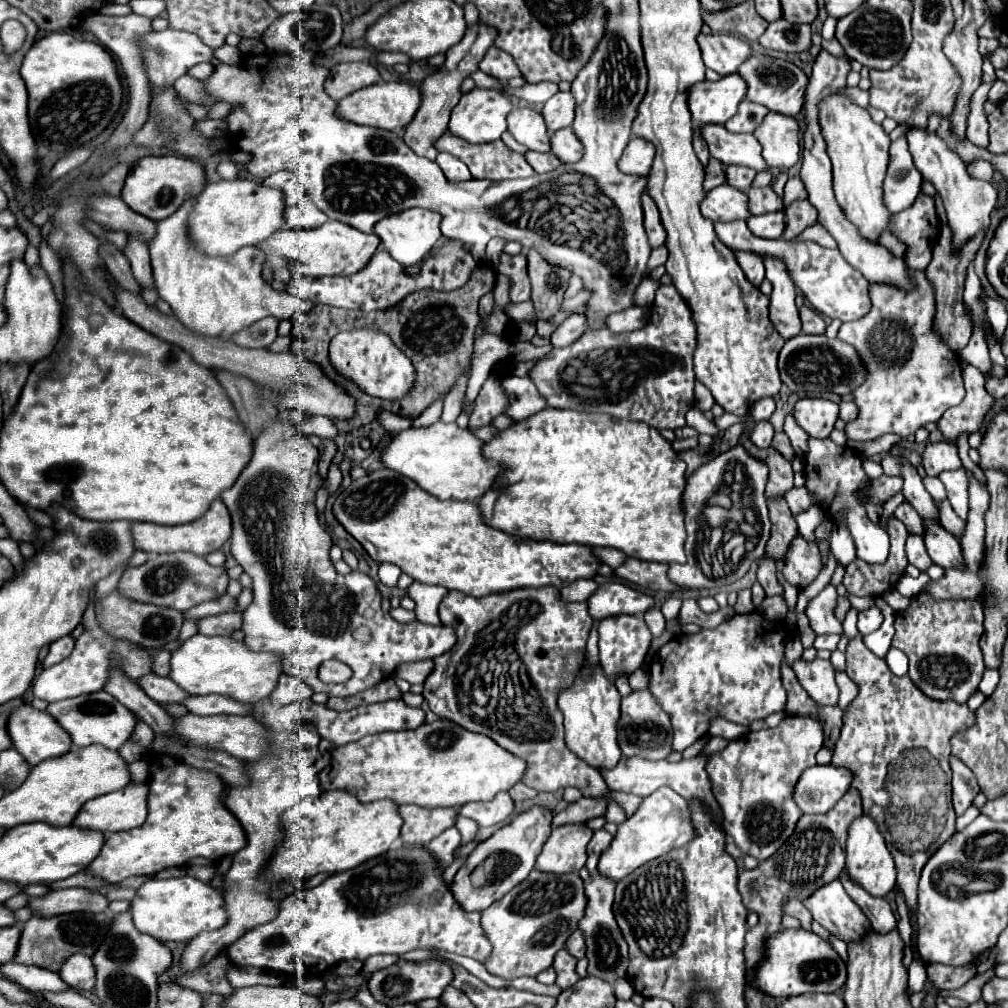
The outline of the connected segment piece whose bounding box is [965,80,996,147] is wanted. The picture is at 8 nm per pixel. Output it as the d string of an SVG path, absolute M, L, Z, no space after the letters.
M995 81L981 83L977 91L973 93L971 101L969 101L969 117L967 117L967 131L965 131L965 135L967 135L967 139L971 143L975 143L979 147L987 147L987 143L989 143L989 137L987 137L989 123L987 123L987 115L983 111L983 105L987 101L987 91L991 89Z

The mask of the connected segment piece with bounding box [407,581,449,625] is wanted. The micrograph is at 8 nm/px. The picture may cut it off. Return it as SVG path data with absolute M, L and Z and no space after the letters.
M413 583L407 589L407 595L415 601L415 615L417 621L421 621L423 625L441 625L439 617L437 617L437 607L441 603L441 599L447 595L447 589L441 587L433 587L433 585L421 585L421 583Z

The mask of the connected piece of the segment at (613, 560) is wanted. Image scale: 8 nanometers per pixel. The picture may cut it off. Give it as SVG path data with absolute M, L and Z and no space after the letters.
M593 547L593 555L597 555L603 563L609 565L612 569L619 567L621 559L627 557L623 551L617 551L617 549L603 549L603 547Z

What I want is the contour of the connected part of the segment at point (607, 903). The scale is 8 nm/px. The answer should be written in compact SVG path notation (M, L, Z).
M597 873L587 885L585 885L585 895L589 899L587 909L585 909L585 917L579 923L579 929L585 935L587 941L587 959L589 959L589 967L587 973L593 977L599 977L607 983L613 983L621 977L627 975L627 965L629 965L629 953L627 953L627 943L617 927L617 921L613 917L613 893L615 893L615 881L609 881L609 877L601 877L601 873Z

